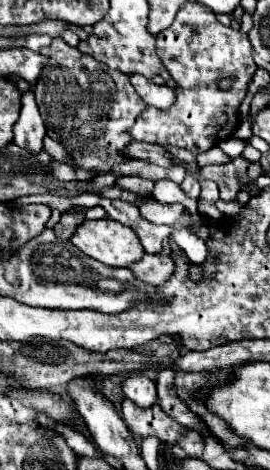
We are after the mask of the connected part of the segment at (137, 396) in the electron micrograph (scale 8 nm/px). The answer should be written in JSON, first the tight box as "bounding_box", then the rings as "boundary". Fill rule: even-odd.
{"bounding_box":[123,373,157,407],"boundary":[[[133,373],[123,381],[123,393],[137,407],[151,407],[157,403],[155,381],[151,381],[145,373]]]}

